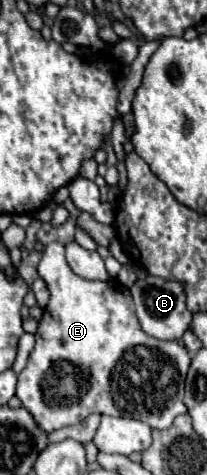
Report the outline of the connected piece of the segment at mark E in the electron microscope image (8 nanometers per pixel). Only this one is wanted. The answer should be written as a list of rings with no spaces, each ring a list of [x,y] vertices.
[[[62,243],[46,245],[38,275],[44,279],[50,301],[38,323],[36,345],[26,367],[18,375],[16,397],[34,415],[44,431],[78,425],[92,413],[130,417],[148,423],[152,429],[168,429],[178,415],[186,413],[184,379],[190,367],[188,351],[176,341],[160,341],[140,329],[130,291],[120,281],[88,281],[78,277],[64,257]]]

